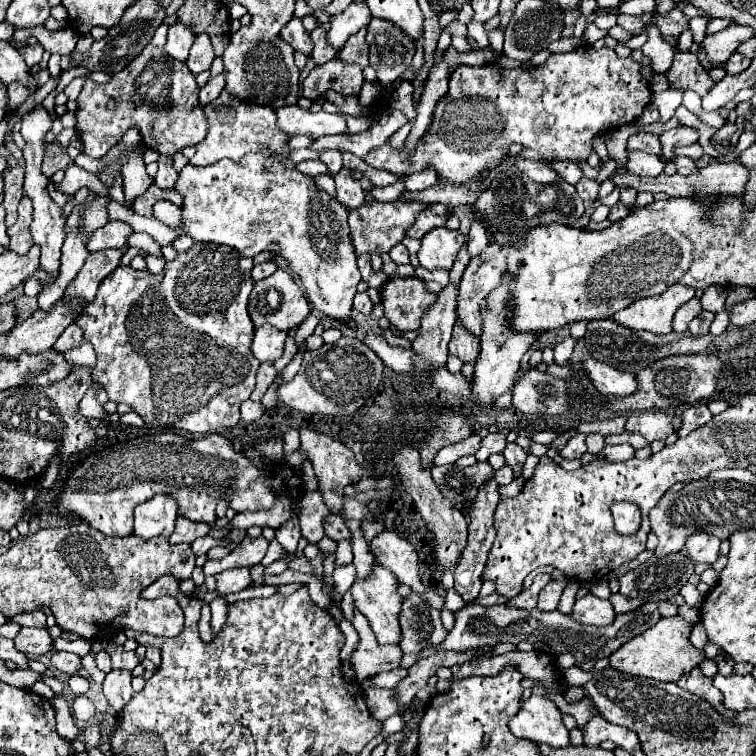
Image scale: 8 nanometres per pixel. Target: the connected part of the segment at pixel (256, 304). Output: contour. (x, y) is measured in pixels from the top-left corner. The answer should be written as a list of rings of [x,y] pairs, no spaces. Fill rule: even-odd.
[[[277,268],[273,276],[267,276],[265,280],[255,282],[255,288],[251,290],[251,296],[249,296],[249,316],[255,328],[269,324],[269,326],[277,326],[279,330],[289,330],[293,326],[299,326],[309,314],[309,310],[311,310],[309,302],[303,296],[301,288],[293,282],[291,274],[287,274],[283,268]]]

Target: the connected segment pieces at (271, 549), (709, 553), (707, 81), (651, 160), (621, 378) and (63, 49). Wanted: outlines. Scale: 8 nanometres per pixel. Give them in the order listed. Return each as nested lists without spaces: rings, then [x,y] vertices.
[[[275,539],[272,540],[266,552],[266,555],[260,564],[262,566],[271,564],[271,562],[274,562],[275,560],[281,558],[281,556],[283,556],[283,552],[286,552],[285,549]]]
[[[697,532],[697,534],[689,536],[689,540],[685,544],[685,552],[695,564],[701,564],[701,562],[715,564],[715,560],[719,558],[719,544],[721,544],[721,540],[717,536]]]
[[[673,44],[673,48],[675,48],[675,58],[673,58],[669,72],[665,74],[669,80],[669,88],[671,90],[693,90],[699,96],[705,96],[709,88],[713,86],[713,80],[709,78],[707,70],[697,62],[695,54],[681,52],[677,44]]]
[[[627,150],[627,164],[625,168],[637,176],[659,176],[663,172],[663,162],[659,156],[641,152],[641,150]]]
[[[591,356],[581,360],[581,370],[585,378],[601,392],[601,394],[613,394],[613,396],[629,396],[637,390],[635,376],[631,372],[621,372],[613,366],[605,366]]]
[[[35,26],[35,28],[19,29],[19,41],[26,42],[29,36],[35,36],[39,40],[39,44],[49,50],[51,54],[65,54],[69,56],[75,46],[77,46],[77,32],[73,28],[63,28],[59,32],[49,32],[43,26]]]

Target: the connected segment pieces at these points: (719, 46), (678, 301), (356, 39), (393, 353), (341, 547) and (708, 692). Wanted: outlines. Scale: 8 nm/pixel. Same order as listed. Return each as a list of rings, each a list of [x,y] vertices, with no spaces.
[[[731,24],[727,26],[725,30],[713,34],[713,36],[705,36],[705,40],[701,42],[701,48],[699,52],[705,52],[707,60],[713,64],[713,66],[719,66],[721,62],[725,62],[741,42],[753,38],[753,30],[749,26],[737,26],[737,24]]]
[[[673,284],[659,296],[649,296],[633,302],[629,308],[613,316],[615,322],[633,328],[649,330],[653,334],[669,334],[675,312],[695,296],[695,290],[685,284]]]
[[[365,30],[349,36],[349,40],[345,42],[345,46],[341,48],[339,56],[345,60],[345,62],[355,62],[359,66],[367,66],[369,60],[369,48],[367,48],[367,42],[365,42]]]
[[[367,334],[365,336],[365,344],[385,362],[385,366],[389,366],[395,372],[403,372],[409,374],[413,368],[413,360],[411,360],[411,350],[409,348],[401,348],[401,346],[389,346],[387,340],[379,334]]]
[[[341,540],[337,545],[335,567],[351,564],[353,554],[351,551],[351,543],[348,540]]]
[[[693,668],[689,670],[685,676],[681,676],[681,680],[677,682],[683,690],[691,692],[691,694],[697,694],[701,698],[705,698],[707,702],[711,702],[715,706],[717,712],[721,712],[725,718],[733,718],[735,712],[731,710],[725,710],[723,704],[721,704],[721,692],[713,686],[713,678],[705,676],[699,668]]]

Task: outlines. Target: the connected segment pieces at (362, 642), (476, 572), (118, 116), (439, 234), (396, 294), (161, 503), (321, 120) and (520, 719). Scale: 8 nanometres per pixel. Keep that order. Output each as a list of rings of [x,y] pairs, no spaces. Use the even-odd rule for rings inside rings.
[[[355,610],[355,618],[351,624],[359,634],[359,644],[351,656],[351,666],[359,680],[383,670],[395,670],[399,666],[403,656],[401,648],[397,644],[393,646],[377,644],[373,630],[369,628],[369,622],[365,620],[365,616],[361,616],[361,612]]]
[[[489,478],[485,482],[485,488],[481,488],[481,492],[477,494],[475,498],[475,506],[471,510],[471,522],[469,522],[469,542],[463,550],[463,556],[461,556],[461,562],[457,564],[455,568],[455,592],[465,600],[465,602],[471,602],[479,596],[479,590],[481,590],[481,572],[485,568],[485,562],[487,562],[487,552],[493,544],[493,538],[495,538],[495,528],[493,528],[493,512],[495,512],[495,506],[501,498],[499,494],[499,488],[501,484],[495,482],[495,478]]]
[[[147,44],[141,56],[131,60],[121,72],[111,74],[109,82],[87,82],[83,86],[75,112],[75,130],[83,142],[83,152],[91,158],[105,156],[129,128],[137,128],[143,144],[165,156],[199,144],[205,138],[207,124],[197,94],[199,88],[195,78],[189,76],[189,68],[165,54],[163,48]],[[155,98],[163,98],[163,102],[157,104]]]
[[[445,226],[429,230],[421,238],[421,248],[417,252],[417,258],[423,268],[447,268],[451,270],[453,260],[463,246],[465,236],[459,230],[449,230]]]
[[[393,278],[381,288],[385,316],[397,330],[417,330],[421,312],[435,300],[419,278]]]
[[[153,496],[151,500],[135,506],[135,534],[143,540],[165,536],[169,538],[175,528],[177,502],[173,496]]]
[[[283,106],[277,112],[277,126],[285,134],[305,134],[305,136],[323,136],[323,134],[345,134],[347,126],[343,126],[343,118],[337,114],[317,112],[311,114],[299,106]]]
[[[537,694],[525,700],[519,712],[509,718],[509,730],[517,738],[533,740],[535,744],[549,744],[553,748],[569,746],[569,730],[563,726],[559,708]]]

